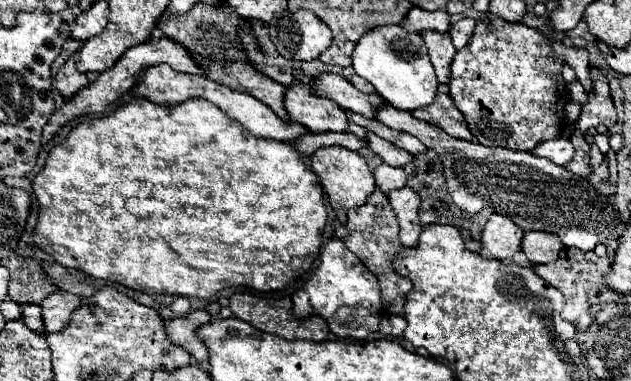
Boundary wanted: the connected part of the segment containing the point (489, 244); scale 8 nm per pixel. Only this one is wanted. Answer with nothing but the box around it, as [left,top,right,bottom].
[481,214,523,258]

